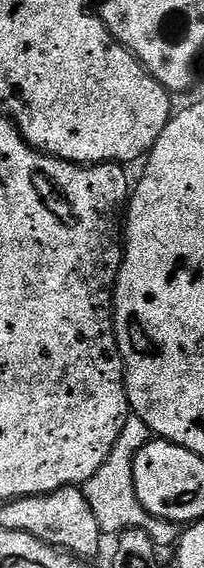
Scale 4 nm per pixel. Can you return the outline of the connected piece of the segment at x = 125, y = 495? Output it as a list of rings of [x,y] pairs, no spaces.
[[[131,414],[124,424],[123,432],[120,433],[115,448],[104,462],[103,468],[99,468],[99,472],[85,483],[83,489],[91,504],[91,512],[95,512],[95,520],[99,520],[102,535],[116,536],[127,530],[145,530],[157,548],[165,550],[167,547],[169,549],[176,547],[177,543],[181,541],[185,528],[182,523],[153,516],[147,508],[143,508],[138,496],[137,454],[149,441],[152,441],[152,438],[153,433],[147,428],[142,418]]]

